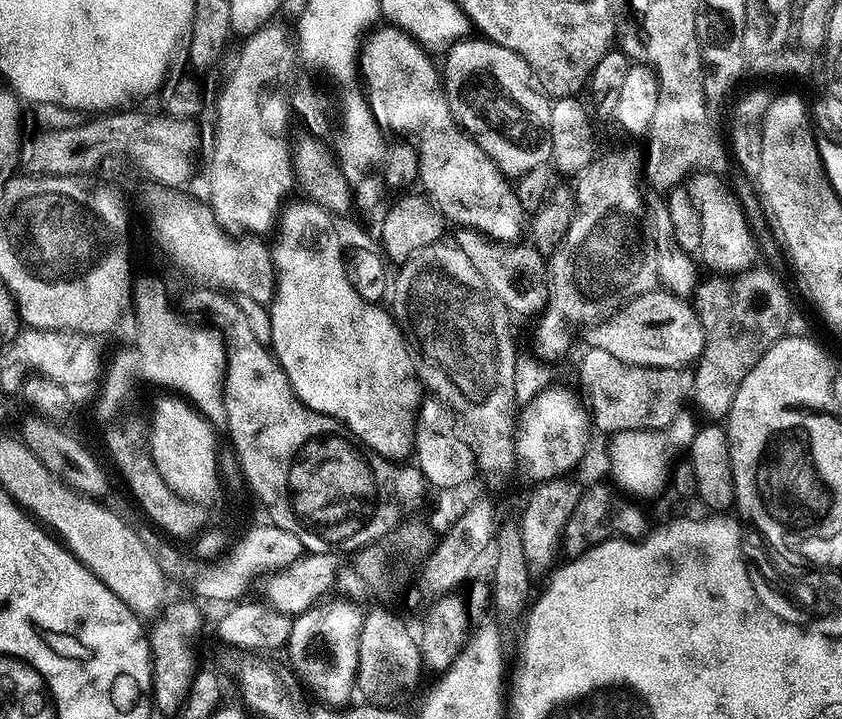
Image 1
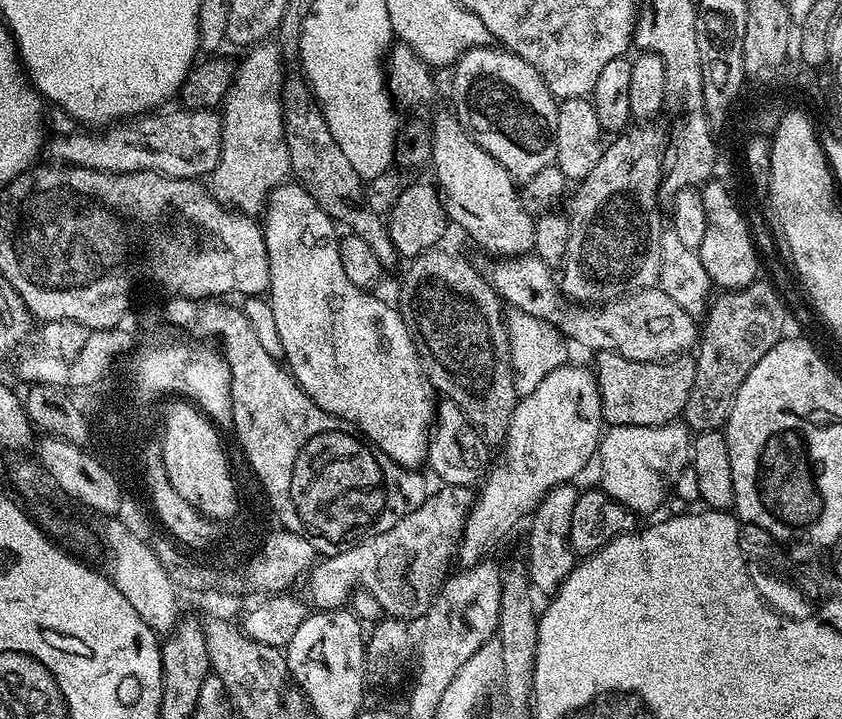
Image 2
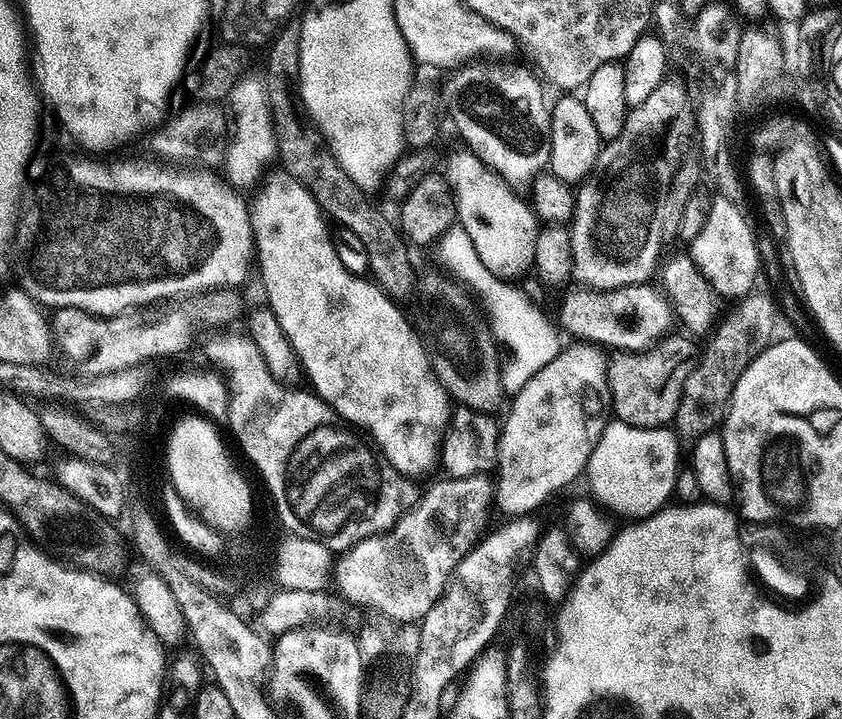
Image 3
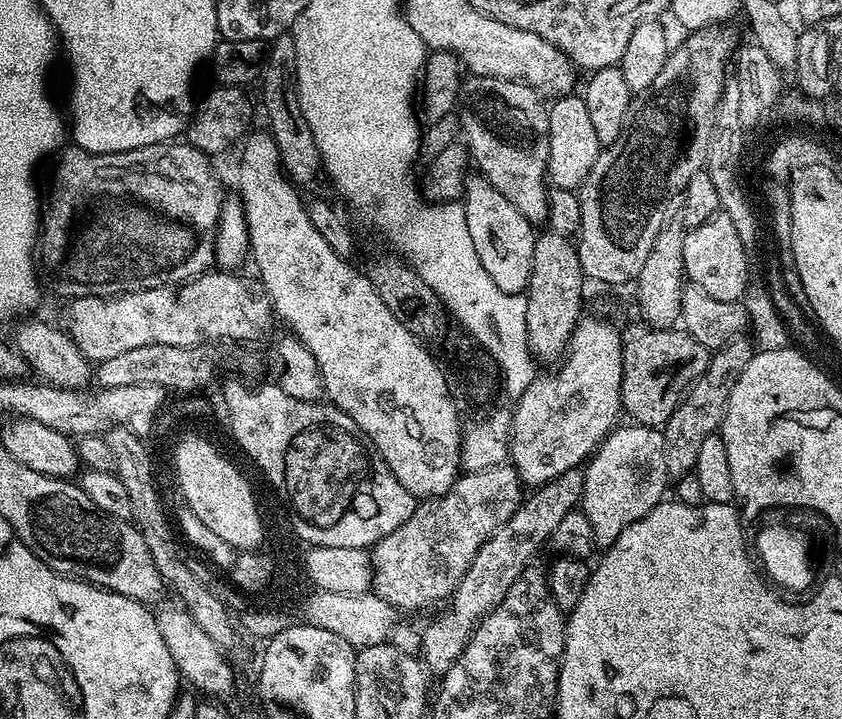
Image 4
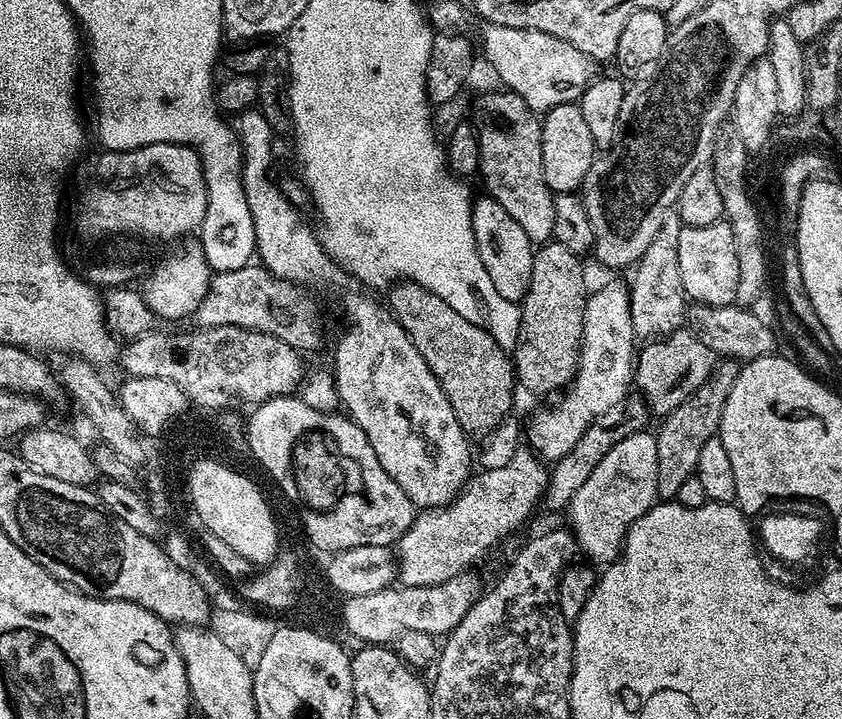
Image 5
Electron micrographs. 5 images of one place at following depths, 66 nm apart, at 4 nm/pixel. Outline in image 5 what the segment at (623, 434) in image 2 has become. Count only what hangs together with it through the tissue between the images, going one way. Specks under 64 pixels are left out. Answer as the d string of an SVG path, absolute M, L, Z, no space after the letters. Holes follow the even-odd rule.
M643 431L643 432L635 432L632 435L628 435L624 439L620 439L619 442L617 442L610 450L608 454L600 462L598 462L598 465L594 468L594 470L591 471L590 477L586 478L586 482L583 483L582 487L580 487L580 490L574 494L574 498L571 499L571 502L568 504L568 507L566 509L566 517L568 516L568 526L571 530L572 534L575 536L577 545L581 548L582 552L586 552L586 557L591 563L594 563L598 566L606 566L613 561L617 559L617 557L620 555L620 553L623 551L623 542L624 537L627 536L627 532L631 528L634 521L636 521L638 518L642 516L642 514L649 511L649 509L652 507L652 505L655 504L657 501L657 470L658 470L658 462L657 462L657 444L656 444L656 437L653 433L650 433L649 431Z

